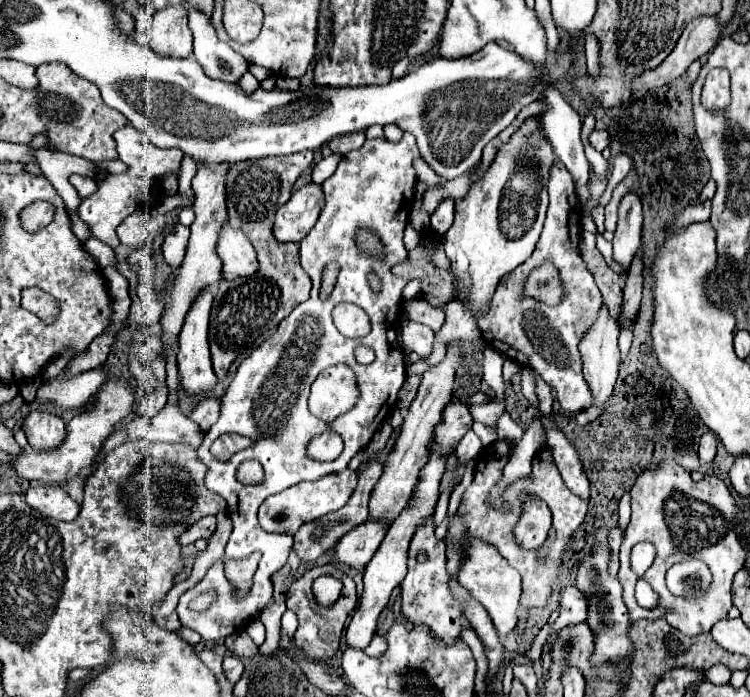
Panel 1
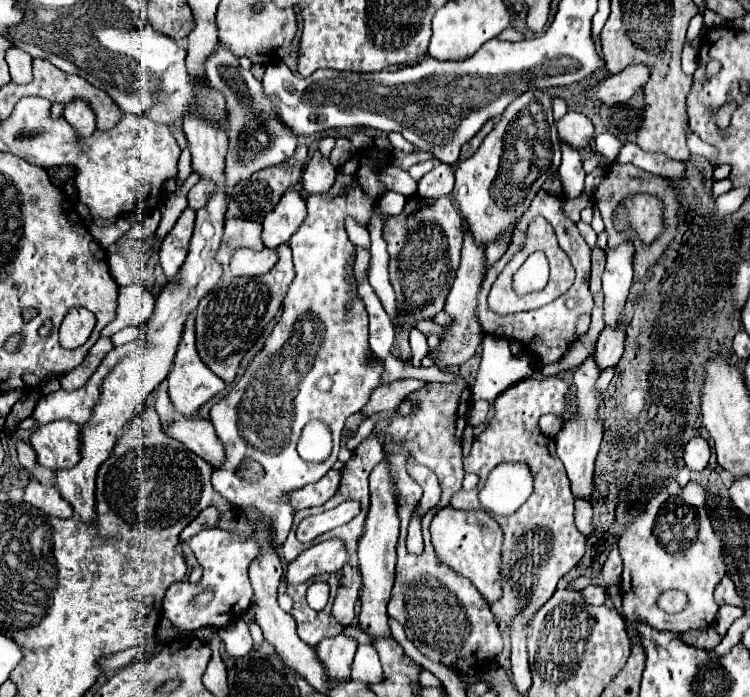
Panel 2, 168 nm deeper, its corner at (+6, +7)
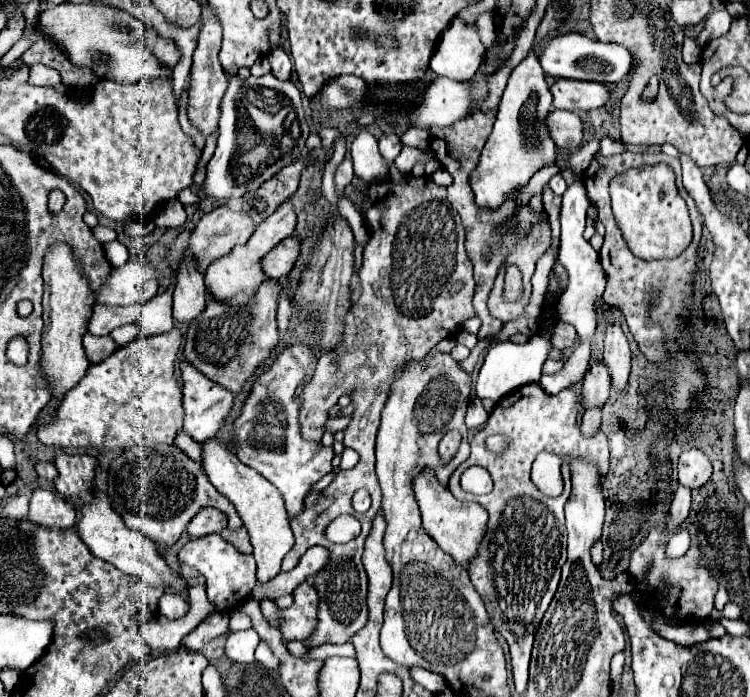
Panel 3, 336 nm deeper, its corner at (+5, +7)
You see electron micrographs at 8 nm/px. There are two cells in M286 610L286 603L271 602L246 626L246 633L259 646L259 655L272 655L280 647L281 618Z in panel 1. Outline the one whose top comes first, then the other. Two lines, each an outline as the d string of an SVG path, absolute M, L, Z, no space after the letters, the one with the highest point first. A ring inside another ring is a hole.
M271 602L268 607L265 607L258 616L258 619L262 621L266 628L266 638L264 643L259 646L259 655L266 656L272 655L277 648L279 648L281 618L284 612L287 610L286 603Z
M258 618L251 619L250 624L245 628L246 633L249 634L249 637L255 642L256 645L260 646L263 641L265 641L265 625Z

